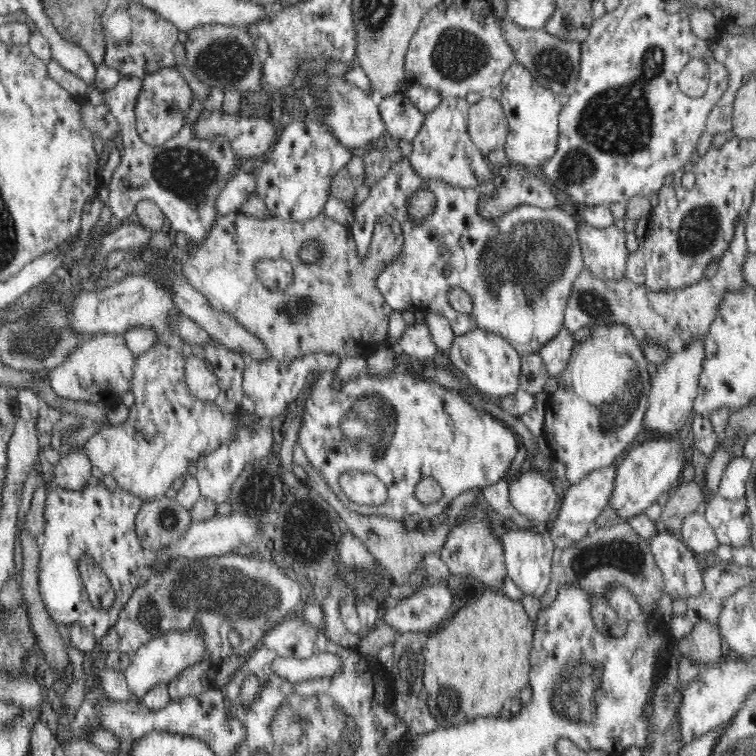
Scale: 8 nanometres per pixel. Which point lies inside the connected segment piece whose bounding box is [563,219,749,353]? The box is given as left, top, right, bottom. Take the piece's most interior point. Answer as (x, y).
(671, 318)

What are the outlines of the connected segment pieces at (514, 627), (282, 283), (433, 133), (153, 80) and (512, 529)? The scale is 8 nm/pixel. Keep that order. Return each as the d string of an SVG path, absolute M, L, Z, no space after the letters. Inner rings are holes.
M493 589L484 592L480 600L459 608L452 620L446 620L442 630L425 638L423 685L436 726L451 727L475 718L498 717L508 696L519 696L520 691L529 686L534 630L534 623L524 611L524 605Z
M284 258L260 259L255 264L258 281L273 292L282 292L292 284L293 266Z
M446 97L432 112L426 113L426 120L420 128L420 132L412 142L414 150L409 156L414 172L422 179L430 181L431 179L439 179L448 182L454 186L462 188L478 188L479 184L484 180L493 180L493 175L488 167L488 163L484 160L482 152L472 143L467 131L467 111L469 104L465 99L460 97Z
M160 67L156 72L146 72L144 76L134 107L135 127L146 145L162 146L175 138L182 126L186 126L186 110L190 110L193 93L184 76L174 67Z
M508 522L505 529L502 540L508 576L524 594L541 599L550 584L552 558L556 548L554 542L543 528L520 529Z

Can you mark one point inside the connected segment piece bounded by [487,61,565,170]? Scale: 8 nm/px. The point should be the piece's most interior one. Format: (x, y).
(532, 110)

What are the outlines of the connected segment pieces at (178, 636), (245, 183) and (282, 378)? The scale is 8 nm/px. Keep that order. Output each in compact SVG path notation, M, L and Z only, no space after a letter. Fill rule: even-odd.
M192 628L190 631L170 631L159 638L150 639L150 642L143 644L131 654L131 661L123 672L122 682L129 688L134 702L142 704L146 692L152 690L152 686L168 683L186 667L203 661L206 655L207 648L204 646L199 628Z
M240 171L226 183L217 196L215 208L220 215L238 212L241 204L254 192L256 174Z
M323 352L296 358L288 363L280 362L274 357L263 361L248 360L241 376L243 397L240 407L265 419L270 419L274 416L282 417L288 404L300 396L302 388L308 382L308 374L315 373L319 375L322 372L326 372L326 370L335 370L338 368L340 360L340 355L336 353Z

